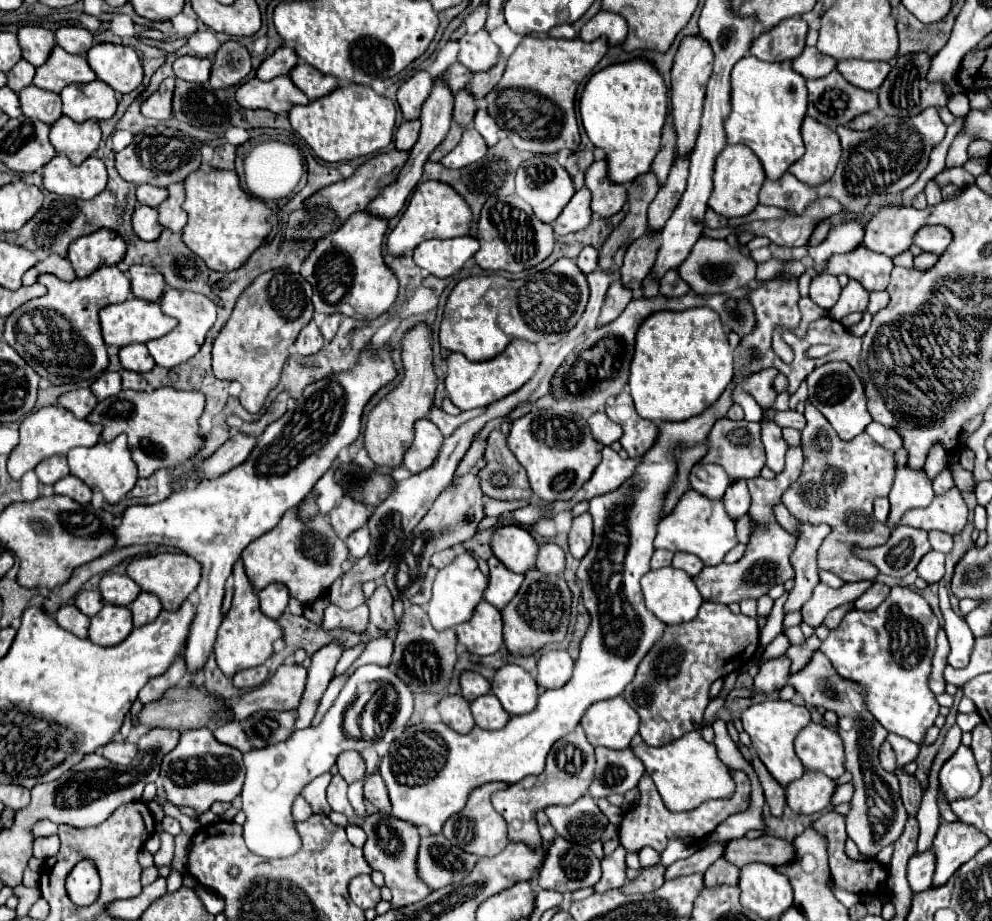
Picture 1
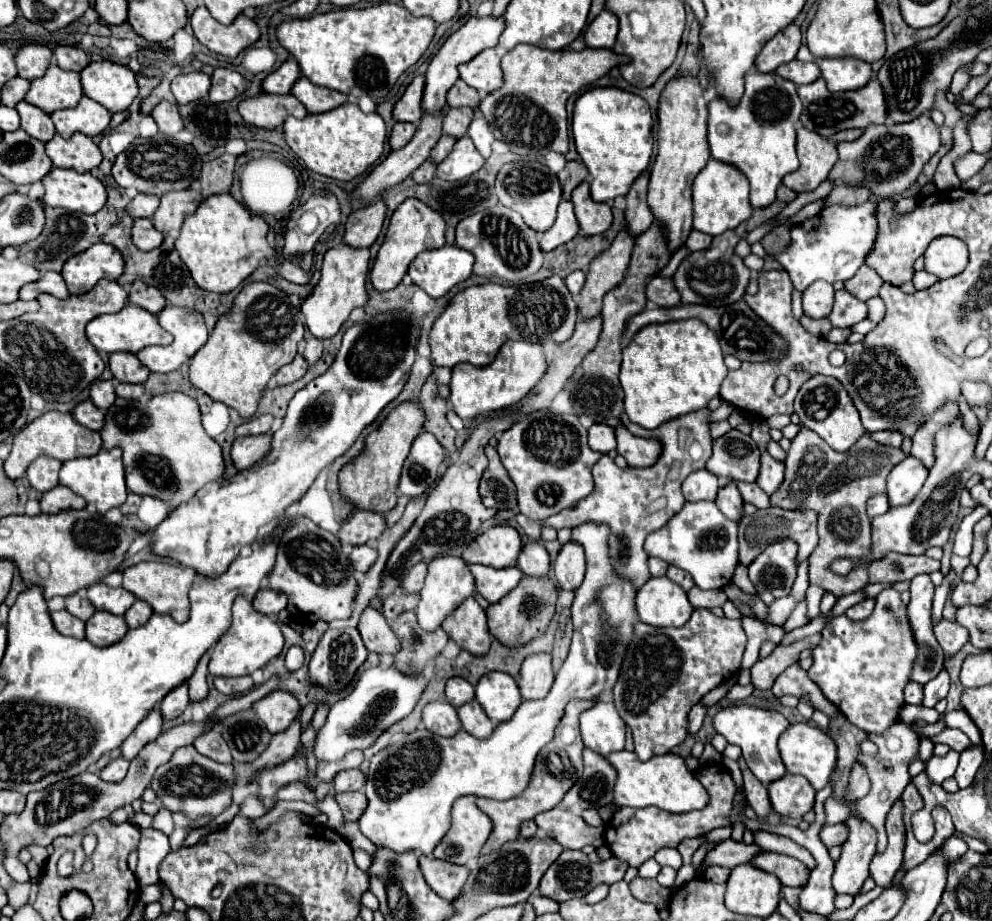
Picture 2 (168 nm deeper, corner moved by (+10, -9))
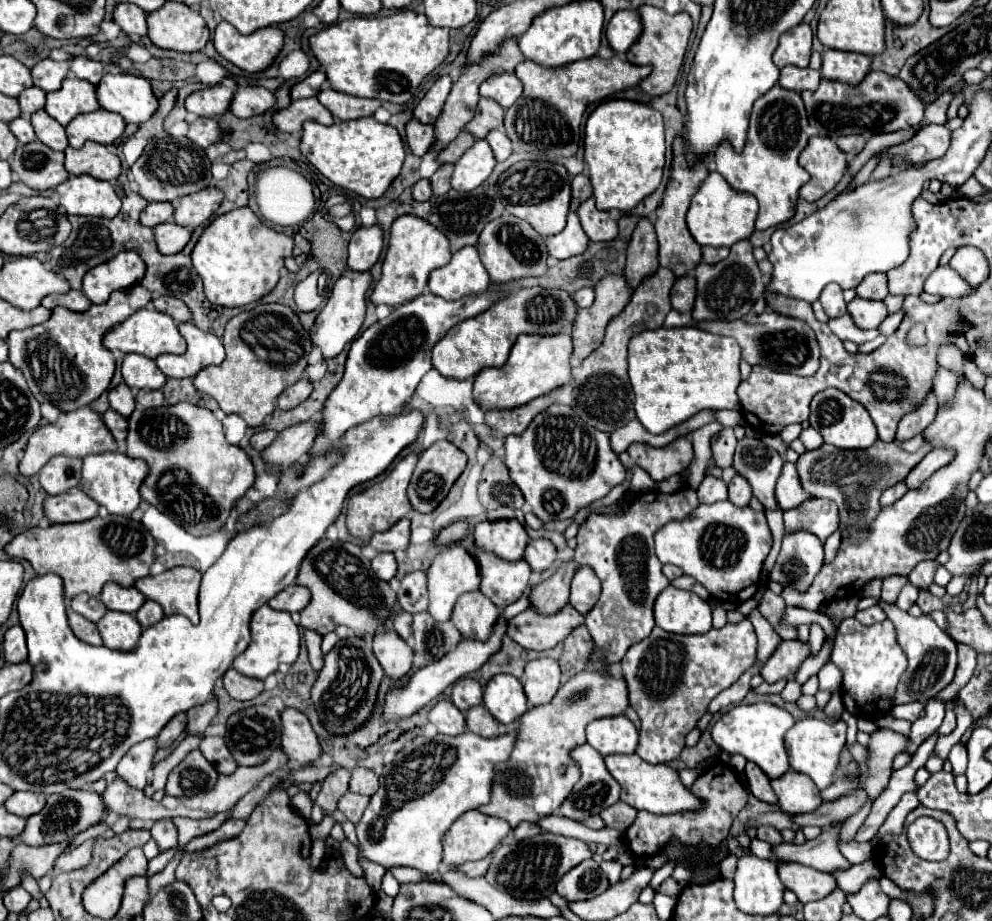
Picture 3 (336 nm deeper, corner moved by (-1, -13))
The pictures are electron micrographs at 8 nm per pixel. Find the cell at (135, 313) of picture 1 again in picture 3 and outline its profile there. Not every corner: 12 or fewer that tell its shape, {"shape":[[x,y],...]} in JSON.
{"shape":[[140,309],[104,335],[104,347],[156,359],[182,355],[174,319]]}

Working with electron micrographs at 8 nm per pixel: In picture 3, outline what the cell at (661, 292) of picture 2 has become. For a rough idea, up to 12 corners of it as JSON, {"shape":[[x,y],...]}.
{"shape":[[696,277],[676,279],[670,297],[680,313],[692,311]]}

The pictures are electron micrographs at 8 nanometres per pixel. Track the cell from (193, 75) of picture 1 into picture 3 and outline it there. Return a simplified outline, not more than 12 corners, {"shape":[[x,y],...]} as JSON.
{"shape":[[224,85],[196,91],[186,109],[216,117],[230,109],[234,91]]}

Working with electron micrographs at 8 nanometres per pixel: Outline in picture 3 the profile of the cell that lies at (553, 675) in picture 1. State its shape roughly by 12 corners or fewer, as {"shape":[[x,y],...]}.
{"shape":[[554,659],[526,665],[522,687],[532,705],[546,705],[560,687]]}

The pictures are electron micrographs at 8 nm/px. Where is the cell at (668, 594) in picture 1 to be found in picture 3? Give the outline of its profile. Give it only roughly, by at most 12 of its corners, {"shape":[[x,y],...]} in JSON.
{"shape":[[668,585],[656,599],[656,625],[702,635],[712,607],[692,591]]}

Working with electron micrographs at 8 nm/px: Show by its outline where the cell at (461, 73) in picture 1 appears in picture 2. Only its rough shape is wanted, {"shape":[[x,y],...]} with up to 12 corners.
{"shape":[[457,83],[447,93],[449,107],[477,107],[479,93]]}

